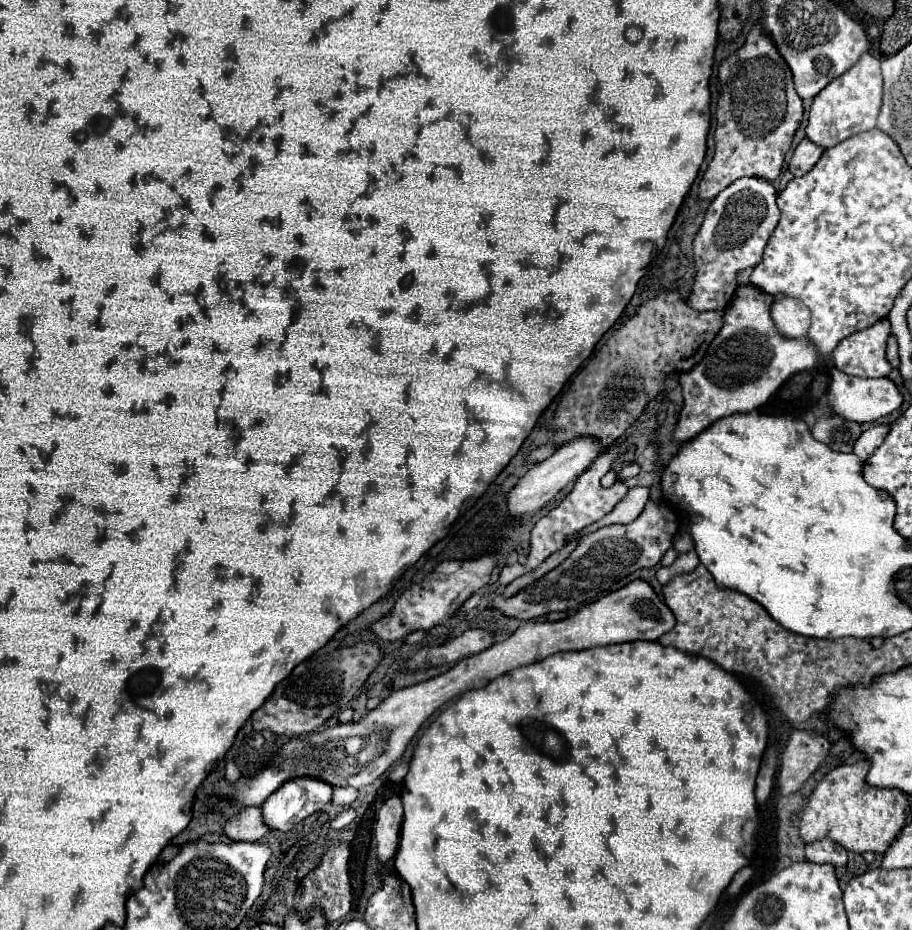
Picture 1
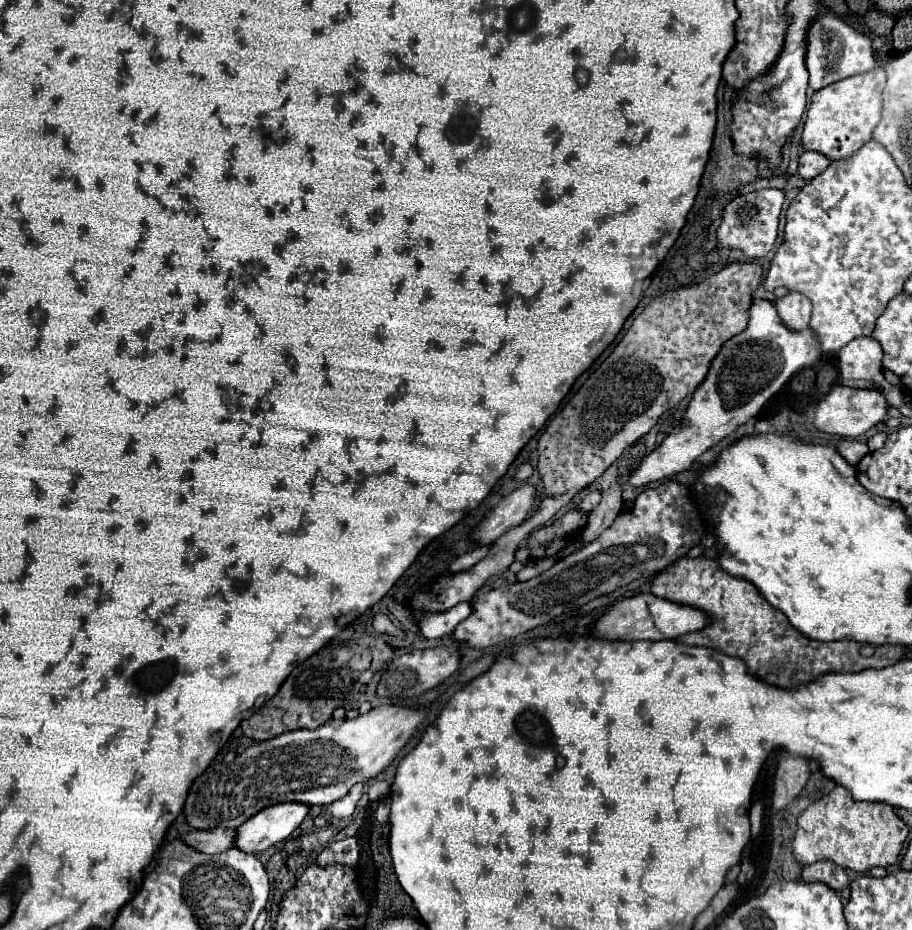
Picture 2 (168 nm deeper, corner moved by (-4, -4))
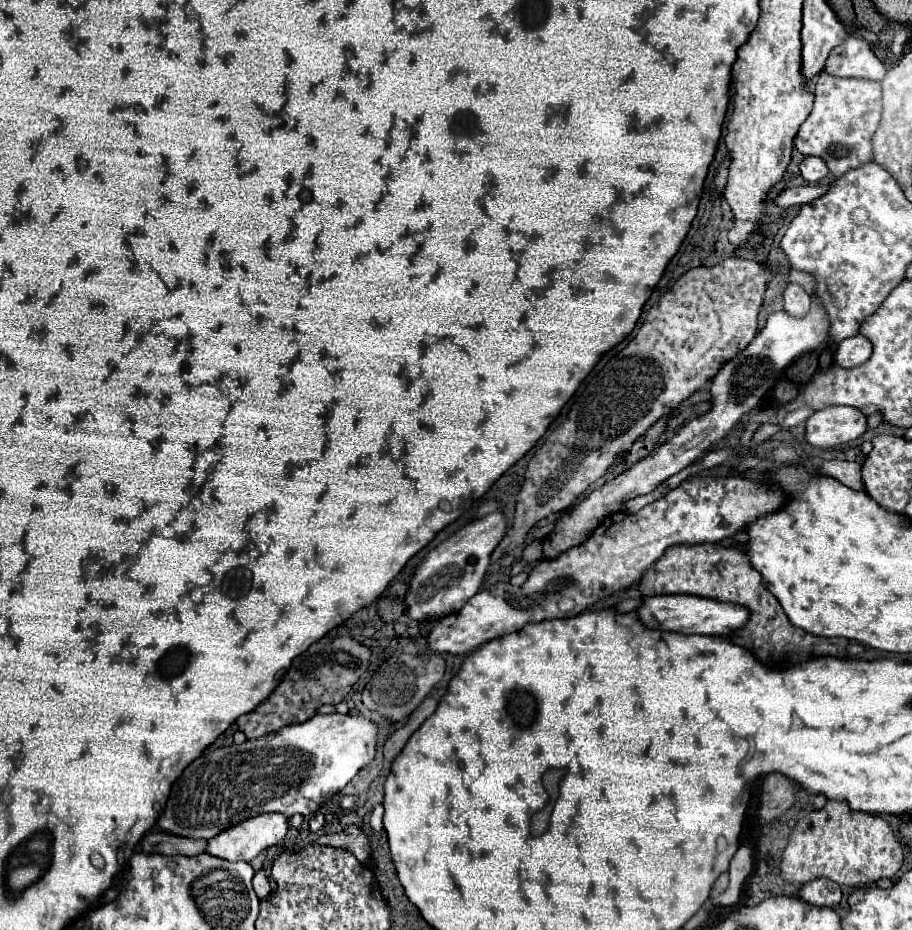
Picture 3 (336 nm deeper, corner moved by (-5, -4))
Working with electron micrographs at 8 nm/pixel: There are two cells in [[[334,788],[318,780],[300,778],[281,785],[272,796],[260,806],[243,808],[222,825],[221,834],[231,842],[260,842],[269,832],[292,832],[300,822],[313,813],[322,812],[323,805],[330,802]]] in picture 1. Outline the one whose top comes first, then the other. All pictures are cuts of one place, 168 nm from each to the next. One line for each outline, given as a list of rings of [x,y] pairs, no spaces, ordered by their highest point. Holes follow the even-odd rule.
[[[310,778],[284,783],[260,805],[263,823],[270,832],[292,832],[307,817],[322,812],[333,790],[329,784]]]
[[[260,806],[238,810],[224,822],[221,830],[221,834],[231,842],[260,842],[269,832],[263,823]]]

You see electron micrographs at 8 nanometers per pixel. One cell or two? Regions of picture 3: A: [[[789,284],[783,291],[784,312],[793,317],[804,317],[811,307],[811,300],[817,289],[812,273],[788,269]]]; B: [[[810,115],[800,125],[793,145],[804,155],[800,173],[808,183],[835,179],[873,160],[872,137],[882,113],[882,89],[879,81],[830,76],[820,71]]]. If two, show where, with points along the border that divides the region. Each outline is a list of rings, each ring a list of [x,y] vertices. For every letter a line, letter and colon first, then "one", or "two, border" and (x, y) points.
A: two, border (789, 283), (796, 282), (811, 297)
B: two, border (804, 156), (819, 156), (825, 162), (830, 177)

